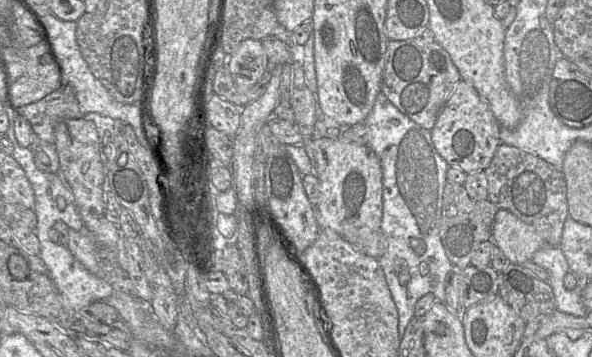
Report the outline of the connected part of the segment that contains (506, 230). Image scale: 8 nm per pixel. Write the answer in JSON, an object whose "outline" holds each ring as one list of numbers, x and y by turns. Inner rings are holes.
{"outline":[[498,209,495,215,491,240,500,248,510,263,517,265,530,261,533,254,546,245,542,236,531,225,506,209]]}

